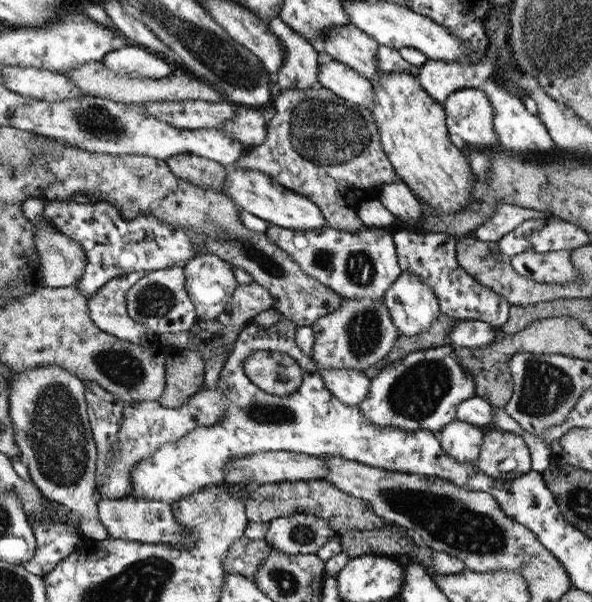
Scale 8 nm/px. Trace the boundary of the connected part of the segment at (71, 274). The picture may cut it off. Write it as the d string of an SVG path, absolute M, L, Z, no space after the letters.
M29 198L23 203L23 213L36 225L37 253L41 255L40 270L43 273L42 280L46 287L71 287L77 286L88 270L87 250L76 239L65 235L57 230L48 219L46 219L46 203L42 198Z

